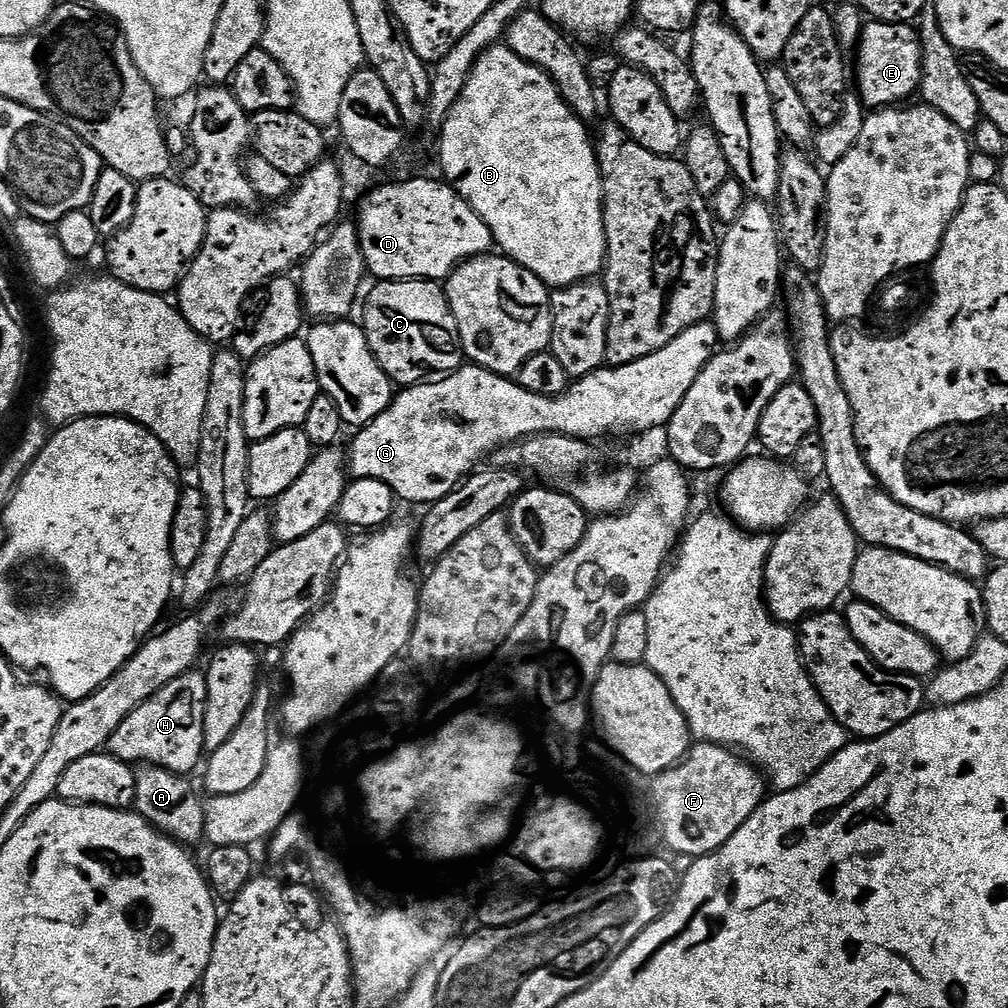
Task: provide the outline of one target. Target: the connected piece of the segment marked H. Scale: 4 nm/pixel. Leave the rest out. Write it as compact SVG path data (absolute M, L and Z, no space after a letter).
M193 670L184 672L178 678L174 678L166 686L152 695L146 702L142 702L130 713L118 726L118 730L112 732L106 745L107 751L111 755L117 756L120 760L125 760L128 764L139 766L143 763L153 764L159 768L165 768L171 772L181 774L192 774L192 771L201 763L205 755L204 746L204 711L206 710L206 675L203 671Z

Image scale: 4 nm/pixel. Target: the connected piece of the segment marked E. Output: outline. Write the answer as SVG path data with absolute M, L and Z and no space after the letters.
M881 20L865 23L860 32L854 68L855 91L868 110L899 105L920 87L922 48L917 29L912 24L883 24Z

